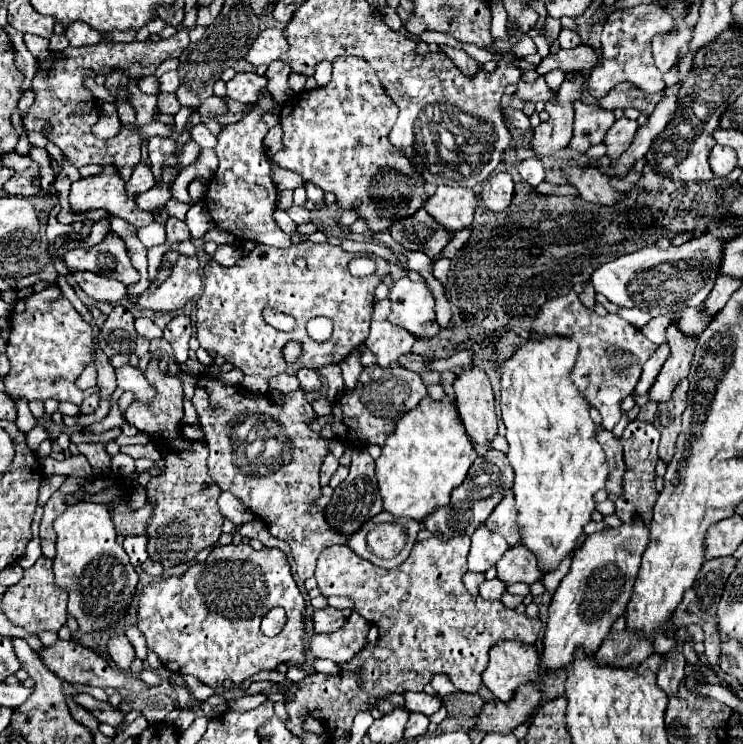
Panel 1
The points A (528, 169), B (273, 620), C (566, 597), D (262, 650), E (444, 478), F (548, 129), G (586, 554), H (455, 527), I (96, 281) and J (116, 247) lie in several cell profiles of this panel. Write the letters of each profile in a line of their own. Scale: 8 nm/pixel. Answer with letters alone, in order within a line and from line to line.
A
B
C G
D
E
F
H
I
J

